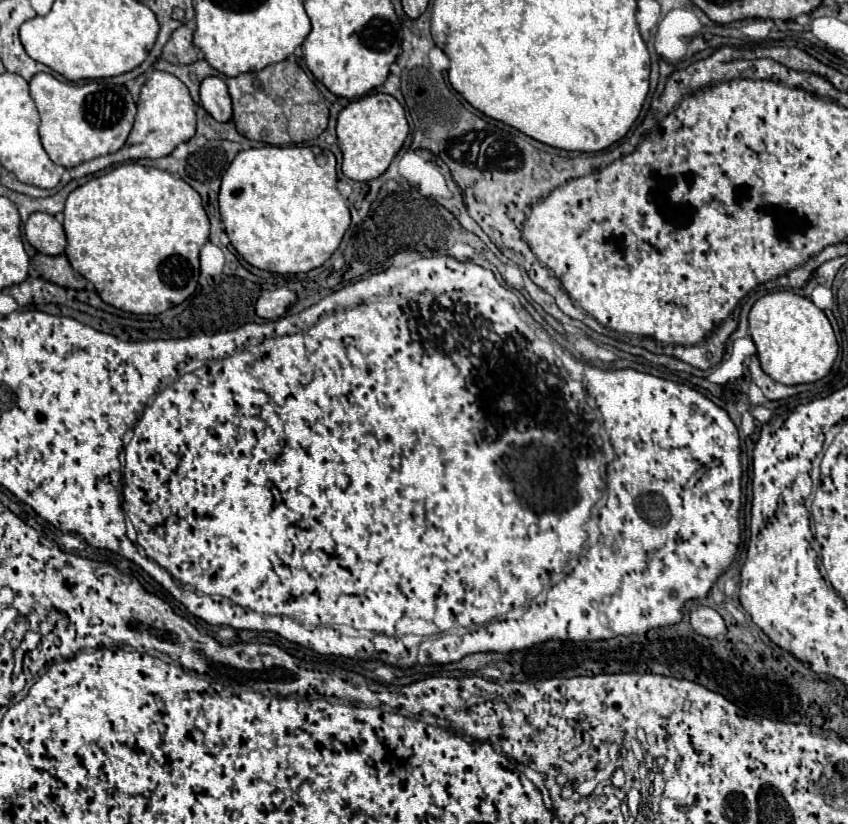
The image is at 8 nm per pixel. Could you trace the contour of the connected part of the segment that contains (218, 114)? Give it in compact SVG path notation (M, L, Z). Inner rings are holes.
M208 76L200 84L200 102L204 110L218 122L228 122L232 118L232 104L226 82L218 76Z

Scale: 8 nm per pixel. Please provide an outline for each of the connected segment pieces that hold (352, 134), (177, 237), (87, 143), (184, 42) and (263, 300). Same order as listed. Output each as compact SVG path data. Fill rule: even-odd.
M382 92L352 100L338 116L336 136L340 150L344 154L342 162L344 176L350 180L374 180L390 166L392 158L398 154L408 136L404 108L394 96Z
M122 164L114 170L110 170L108 174L104 176L96 176L92 180L88 180L84 186L76 188L68 200L66 200L66 208L64 208L64 230L66 230L66 256L72 264L72 268L76 272L80 272L86 280L90 280L96 288L96 292L100 294L100 298L114 306L114 308L120 308L124 312L130 312L130 314L160 314L172 306L178 306L182 304L188 296L194 294L196 286L198 286L198 276L200 276L200 260L198 260L198 252L200 248L204 246L204 242L208 240L208 232L210 232L210 222L208 222L208 216L206 216L206 210L202 206L202 200L200 200L200 194L190 186L186 184L184 180L180 178L174 178L172 174L164 172L164 170L158 170L158 168L144 168L142 164Z
M42 72L30 80L30 96L40 114L40 138L46 154L68 170L120 150L136 118L136 104L130 92L110 80L72 84Z
M180 26L162 50L162 60L170 64L192 64L198 60L198 48L192 42L192 30Z
M274 288L260 294L256 302L256 314L264 320L276 320L282 318L288 310L288 306L296 300L296 294L288 288Z

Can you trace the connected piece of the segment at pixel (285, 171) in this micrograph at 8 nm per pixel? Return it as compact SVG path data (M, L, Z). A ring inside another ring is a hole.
M262 146L262 148L248 148L238 152L238 156L234 158L234 162L230 164L230 168L226 170L226 174L222 176L222 186L220 186L220 196L218 196L218 204L220 204L220 216L226 228L226 234L232 242L232 246L236 248L236 252L252 266L260 268L260 270L268 270L268 272L278 272L278 274L298 274L298 272L308 272L312 268L322 266L332 252L338 248L344 232L350 226L350 212L348 212L347 200L348 196L344 196L338 188L340 182L336 174L336 158L330 150L326 148L318 148L318 146Z

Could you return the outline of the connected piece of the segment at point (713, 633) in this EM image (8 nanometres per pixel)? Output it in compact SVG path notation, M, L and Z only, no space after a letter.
M698 606L690 610L690 626L694 632L706 638L716 638L720 634L726 634L726 626L722 616L708 606Z

